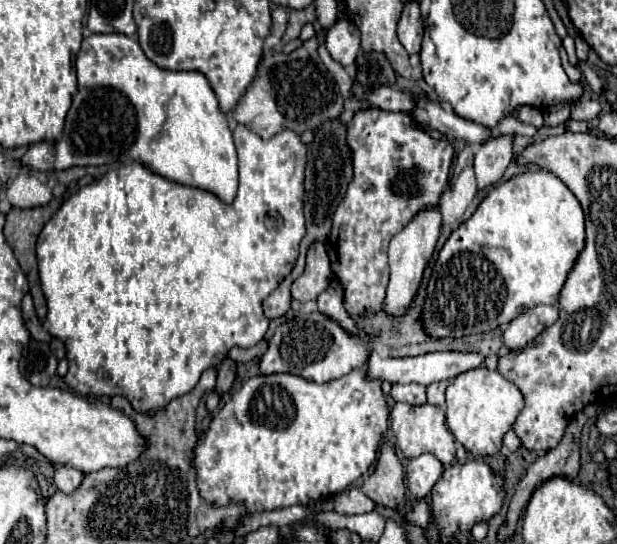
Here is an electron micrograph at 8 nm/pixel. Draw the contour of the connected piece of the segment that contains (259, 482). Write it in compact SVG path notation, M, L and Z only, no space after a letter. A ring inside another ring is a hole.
M354 368L350 374L324 384L316 384L296 374L252 376L212 418L208 432L196 446L194 466L198 472L198 488L202 498L210 500L212 504L228 504L236 500L252 514L306 504L308 500L342 492L372 466L384 440L388 426L388 406L380 384L380 380L370 378L362 368ZM254 394L264 396L264 416L272 416L272 426L252 418L250 406Z

